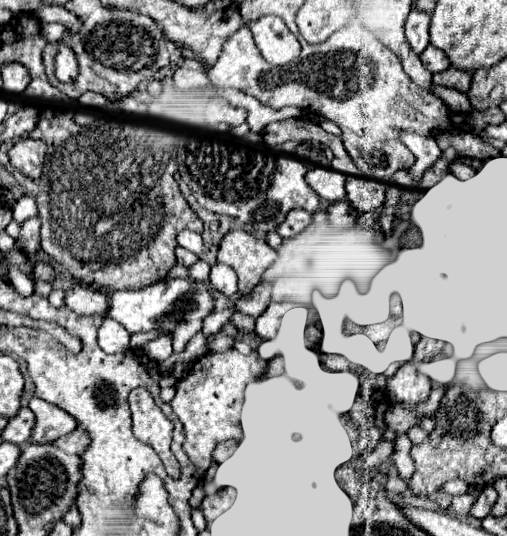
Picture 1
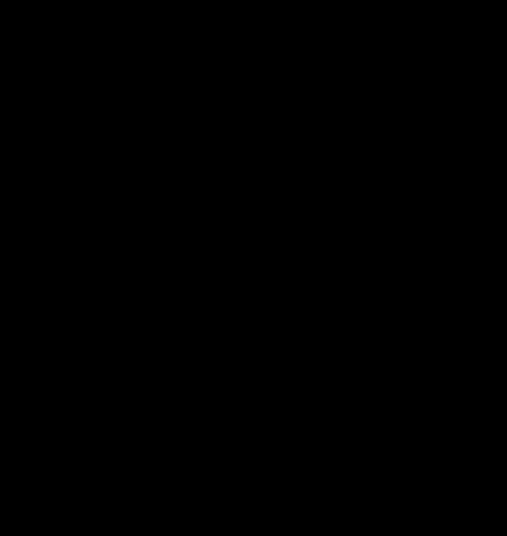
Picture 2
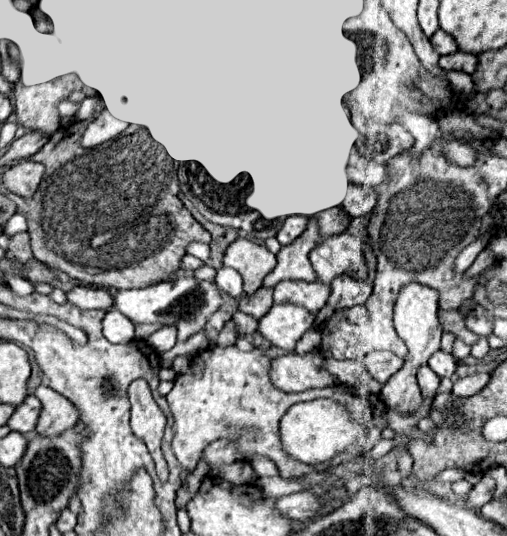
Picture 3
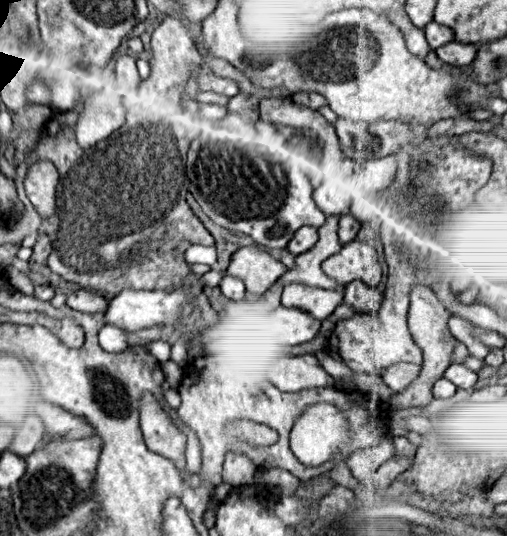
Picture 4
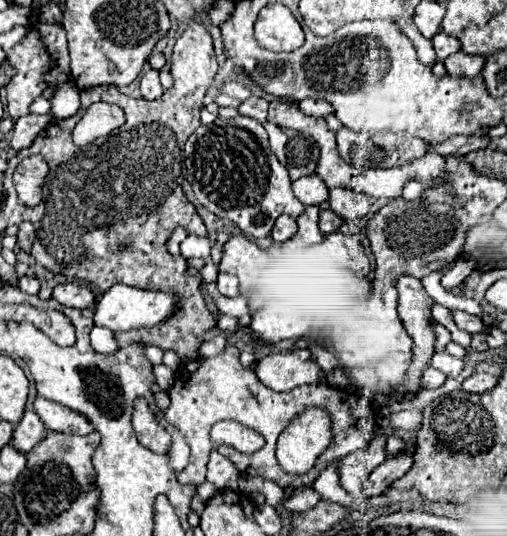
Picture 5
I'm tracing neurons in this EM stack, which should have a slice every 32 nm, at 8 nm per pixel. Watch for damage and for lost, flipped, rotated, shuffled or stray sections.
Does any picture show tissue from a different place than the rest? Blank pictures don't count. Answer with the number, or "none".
none

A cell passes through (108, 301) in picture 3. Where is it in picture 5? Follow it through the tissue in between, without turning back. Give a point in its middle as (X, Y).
(72, 295)

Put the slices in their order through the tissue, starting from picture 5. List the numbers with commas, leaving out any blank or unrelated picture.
5, 4, 1, 3

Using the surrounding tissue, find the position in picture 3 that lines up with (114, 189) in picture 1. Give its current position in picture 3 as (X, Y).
(112, 208)

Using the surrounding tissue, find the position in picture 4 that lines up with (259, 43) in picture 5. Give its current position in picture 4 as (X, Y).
(242, 36)

